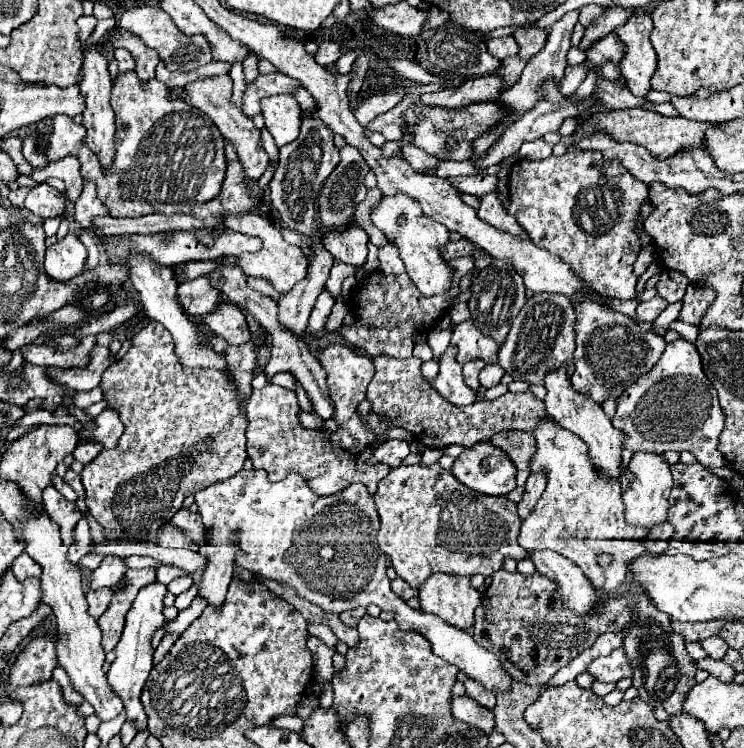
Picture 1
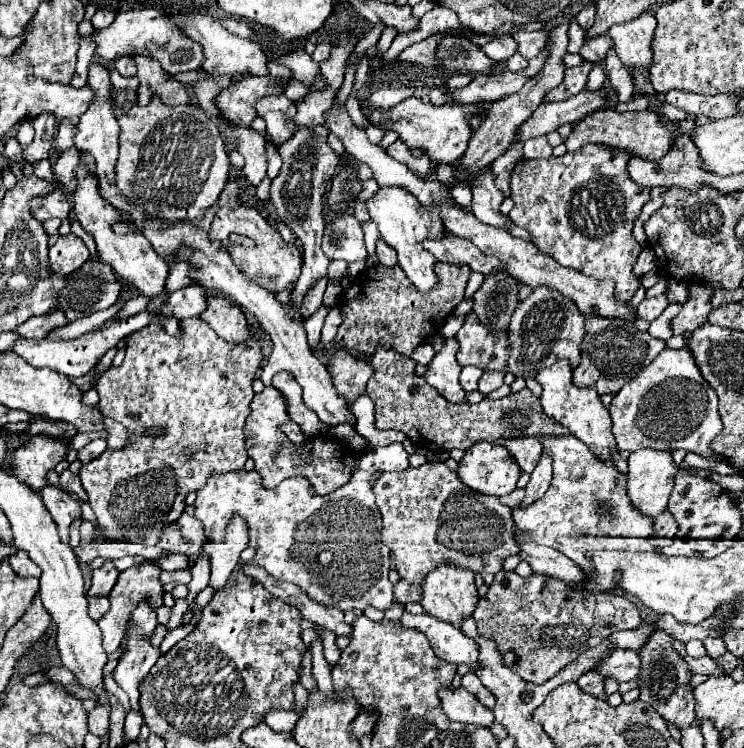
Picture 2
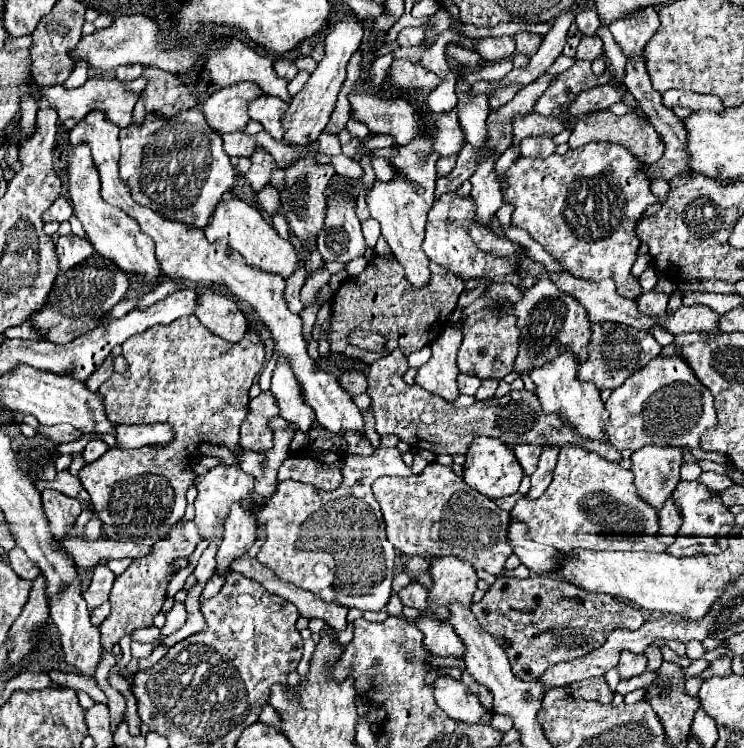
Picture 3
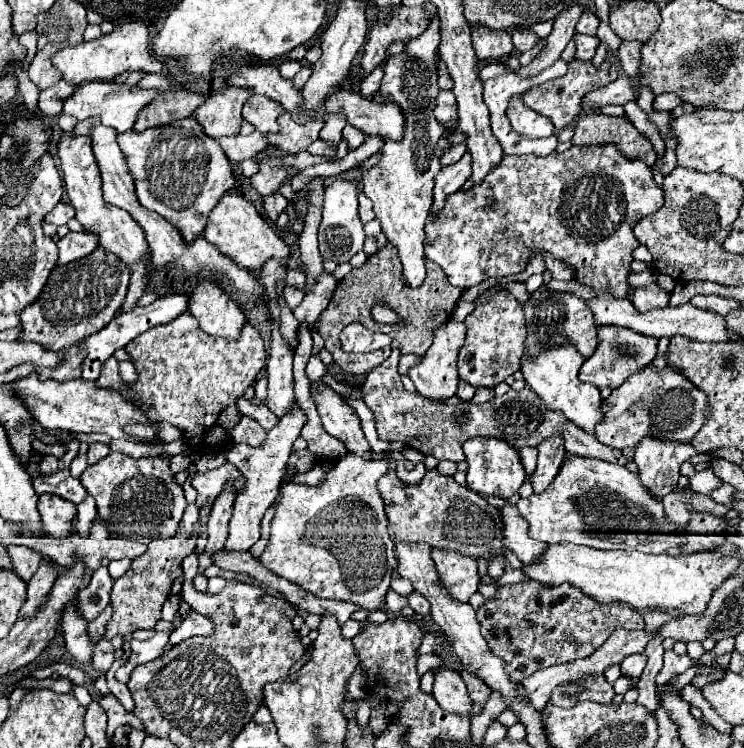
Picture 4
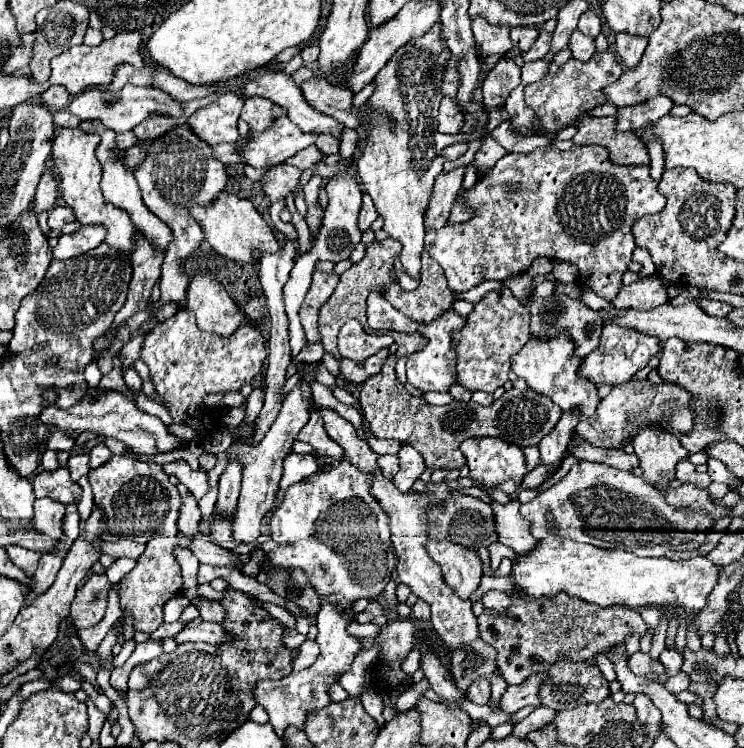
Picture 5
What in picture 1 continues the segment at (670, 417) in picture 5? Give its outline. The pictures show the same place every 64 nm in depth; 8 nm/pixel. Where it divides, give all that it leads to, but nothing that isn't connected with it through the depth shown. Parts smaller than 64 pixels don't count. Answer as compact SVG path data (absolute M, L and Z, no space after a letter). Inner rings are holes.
M686 338L670 342L658 364L634 386L630 386L618 400L614 428L626 432L624 448L632 452L658 452L688 450L696 460L708 468L724 466L726 460L718 452L718 436L724 428L724 412L718 402L718 392L706 378L696 346Z

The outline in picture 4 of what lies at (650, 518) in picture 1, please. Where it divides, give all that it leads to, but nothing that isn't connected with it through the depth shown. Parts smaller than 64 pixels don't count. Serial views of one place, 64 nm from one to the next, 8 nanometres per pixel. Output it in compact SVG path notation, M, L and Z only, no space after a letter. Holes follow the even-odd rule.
M644 438L634 452L638 478L652 496L662 500L666 494L676 490L682 462L696 454L698 452L690 444Z

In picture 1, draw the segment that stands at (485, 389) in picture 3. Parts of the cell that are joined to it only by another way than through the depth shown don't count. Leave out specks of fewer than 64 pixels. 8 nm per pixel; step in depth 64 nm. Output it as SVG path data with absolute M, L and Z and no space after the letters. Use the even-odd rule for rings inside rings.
M488 364L488 366L480 372L480 384L482 384L484 388L492 388L492 386L500 384L502 376L504 376L504 368L502 368L500 364Z

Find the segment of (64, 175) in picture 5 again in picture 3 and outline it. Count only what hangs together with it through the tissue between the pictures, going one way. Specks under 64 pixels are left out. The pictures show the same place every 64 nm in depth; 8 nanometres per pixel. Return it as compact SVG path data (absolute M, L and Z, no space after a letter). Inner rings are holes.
M86 144L72 148L72 158L68 162L68 182L70 182L68 192L70 192L70 200L74 204L74 214L82 222L86 236L92 242L94 250L100 256L104 256L106 260L112 260L122 272L136 274L140 278L142 286L146 286L150 290L156 288L158 278L162 276L162 270L154 256L154 244L146 234L140 232L136 220L132 220L124 210L114 208L102 200L98 170L92 162L90 148Z

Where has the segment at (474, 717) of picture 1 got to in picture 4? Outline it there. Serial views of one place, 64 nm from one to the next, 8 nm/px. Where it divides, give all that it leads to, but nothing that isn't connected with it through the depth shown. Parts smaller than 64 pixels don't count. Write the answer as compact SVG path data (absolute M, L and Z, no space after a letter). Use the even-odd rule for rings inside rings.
M438 670L434 678L434 690L432 696L444 708L444 712L456 714L456 716L468 716L472 718L472 698L468 696L468 690L464 688L464 680L454 670Z

